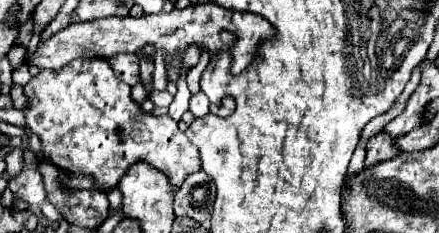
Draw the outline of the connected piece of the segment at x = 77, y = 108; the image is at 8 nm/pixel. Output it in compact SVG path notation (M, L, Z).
M77 59L75 63L69 63L61 69L43 69L25 85L25 97L27 107L23 109L23 113L27 119L27 127L35 135L39 135L43 155L61 169L93 175L97 181L97 189L101 191L117 187L127 167L135 161L147 161L163 171L171 179L173 187L181 187L187 175L201 169L199 153L195 151L187 135L177 127L177 123L169 115L155 117L151 113L145 113L141 105L133 101L131 87L115 75L105 59Z

